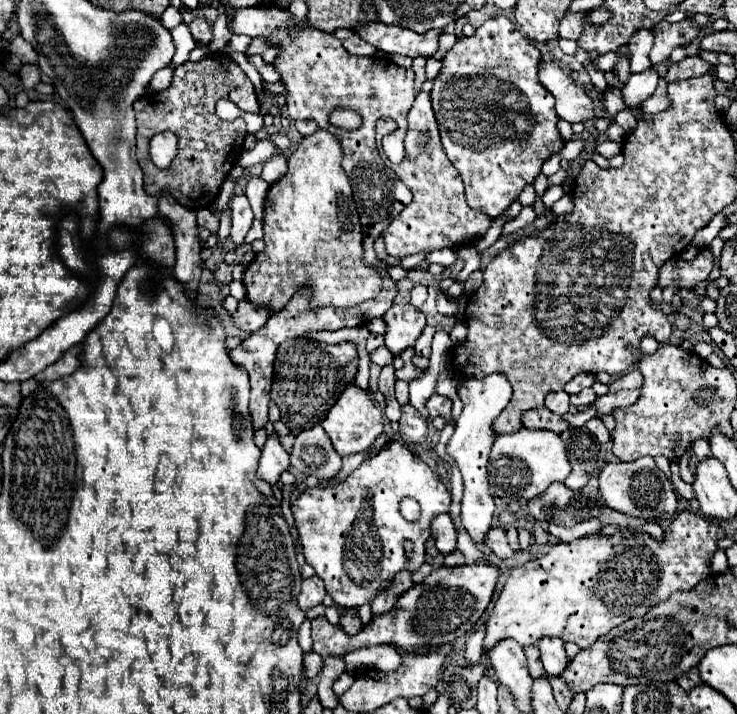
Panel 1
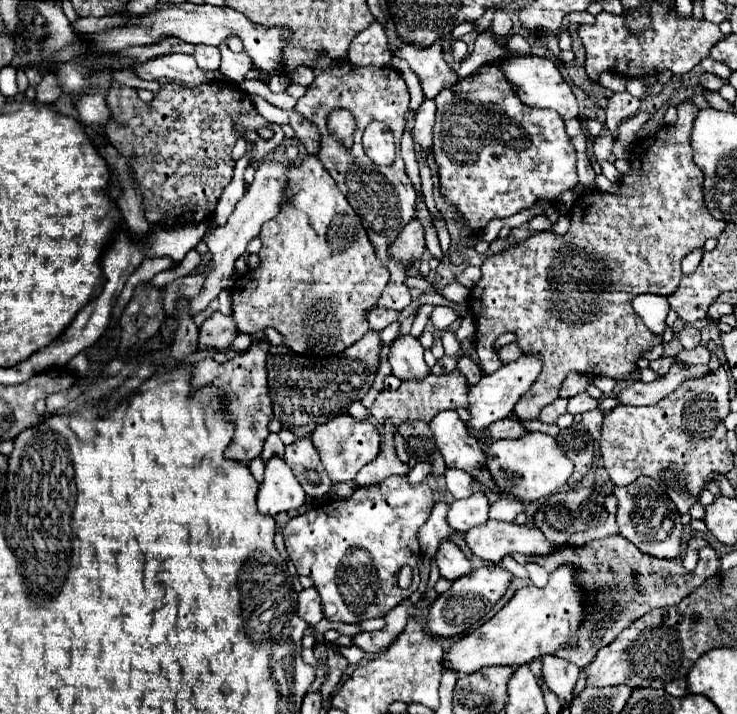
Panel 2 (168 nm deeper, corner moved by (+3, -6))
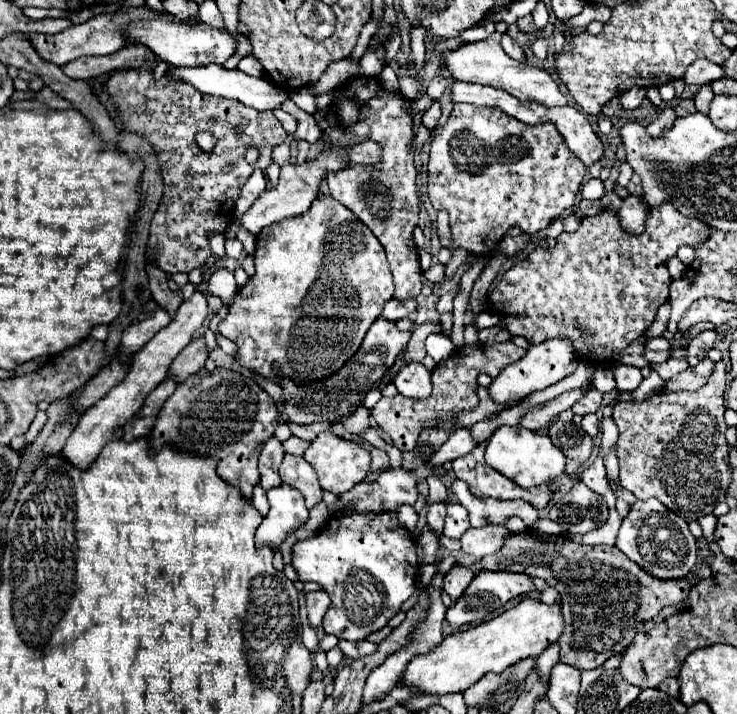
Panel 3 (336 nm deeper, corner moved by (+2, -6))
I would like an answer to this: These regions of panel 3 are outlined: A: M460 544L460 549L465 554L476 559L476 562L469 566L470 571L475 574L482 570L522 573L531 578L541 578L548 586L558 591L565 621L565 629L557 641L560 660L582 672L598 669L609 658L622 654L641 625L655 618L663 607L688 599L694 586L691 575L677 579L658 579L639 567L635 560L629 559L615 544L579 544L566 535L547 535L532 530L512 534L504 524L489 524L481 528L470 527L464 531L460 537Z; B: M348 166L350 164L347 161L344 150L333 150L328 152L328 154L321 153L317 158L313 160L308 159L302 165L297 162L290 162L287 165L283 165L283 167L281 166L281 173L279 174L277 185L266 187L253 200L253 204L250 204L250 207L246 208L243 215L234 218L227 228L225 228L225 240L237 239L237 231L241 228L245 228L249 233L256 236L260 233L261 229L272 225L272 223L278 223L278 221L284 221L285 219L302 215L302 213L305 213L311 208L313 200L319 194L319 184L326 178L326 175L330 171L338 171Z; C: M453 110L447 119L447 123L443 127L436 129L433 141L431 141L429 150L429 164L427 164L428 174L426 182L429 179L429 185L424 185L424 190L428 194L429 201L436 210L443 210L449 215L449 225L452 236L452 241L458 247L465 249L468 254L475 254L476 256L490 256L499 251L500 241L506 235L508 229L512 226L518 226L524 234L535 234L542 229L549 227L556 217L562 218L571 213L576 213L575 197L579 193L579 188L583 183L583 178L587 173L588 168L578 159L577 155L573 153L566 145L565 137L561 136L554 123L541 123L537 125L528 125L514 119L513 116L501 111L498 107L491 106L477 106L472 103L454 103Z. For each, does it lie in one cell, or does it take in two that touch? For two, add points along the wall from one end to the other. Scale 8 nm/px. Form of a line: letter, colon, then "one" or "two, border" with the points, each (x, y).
A: two, border (512, 534), (495, 553), (476, 561)
B: one
C: one

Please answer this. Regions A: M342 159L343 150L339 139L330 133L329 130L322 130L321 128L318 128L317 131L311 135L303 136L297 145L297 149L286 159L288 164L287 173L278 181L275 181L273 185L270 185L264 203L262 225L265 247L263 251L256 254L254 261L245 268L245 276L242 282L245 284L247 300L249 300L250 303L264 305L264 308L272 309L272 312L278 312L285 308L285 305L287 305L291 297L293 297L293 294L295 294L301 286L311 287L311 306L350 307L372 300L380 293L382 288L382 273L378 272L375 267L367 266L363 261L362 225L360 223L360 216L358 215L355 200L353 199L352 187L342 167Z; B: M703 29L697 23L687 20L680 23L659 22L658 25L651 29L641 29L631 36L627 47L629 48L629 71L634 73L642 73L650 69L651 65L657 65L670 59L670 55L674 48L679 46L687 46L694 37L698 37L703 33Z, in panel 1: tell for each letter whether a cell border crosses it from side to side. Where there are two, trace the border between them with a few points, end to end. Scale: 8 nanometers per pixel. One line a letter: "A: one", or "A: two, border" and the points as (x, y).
A: one
B: two, border (653, 30), (654, 41), (648, 53), (648, 58), (652, 64)

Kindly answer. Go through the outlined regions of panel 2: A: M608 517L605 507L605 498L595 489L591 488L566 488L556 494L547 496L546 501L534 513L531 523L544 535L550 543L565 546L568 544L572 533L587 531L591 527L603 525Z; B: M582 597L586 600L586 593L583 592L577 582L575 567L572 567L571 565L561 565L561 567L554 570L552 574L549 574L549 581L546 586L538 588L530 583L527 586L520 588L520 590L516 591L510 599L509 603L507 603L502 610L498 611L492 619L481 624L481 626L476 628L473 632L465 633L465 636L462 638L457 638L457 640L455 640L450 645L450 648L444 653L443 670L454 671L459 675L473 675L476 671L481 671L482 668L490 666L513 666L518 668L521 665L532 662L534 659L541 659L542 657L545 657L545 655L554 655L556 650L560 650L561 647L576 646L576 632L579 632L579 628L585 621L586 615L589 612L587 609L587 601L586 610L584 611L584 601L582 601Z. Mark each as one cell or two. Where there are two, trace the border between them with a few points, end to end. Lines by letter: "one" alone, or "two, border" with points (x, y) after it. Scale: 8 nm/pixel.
A: one
B: one

